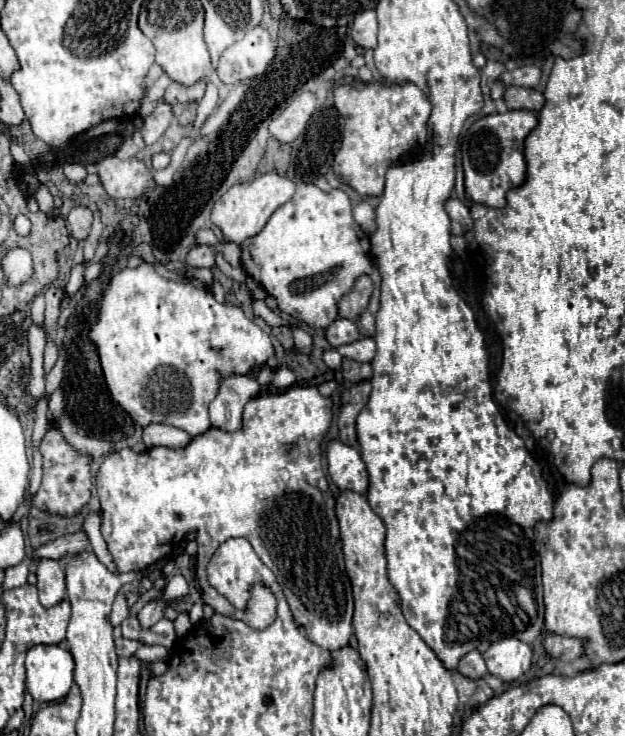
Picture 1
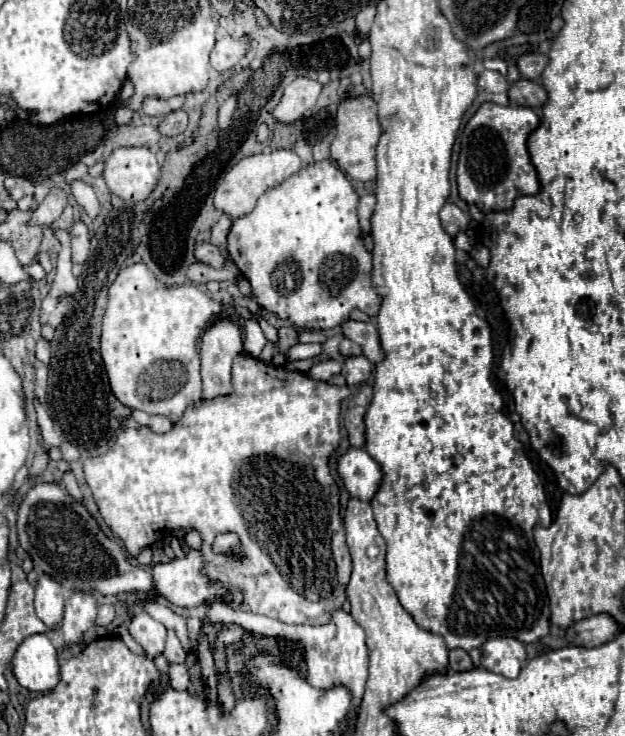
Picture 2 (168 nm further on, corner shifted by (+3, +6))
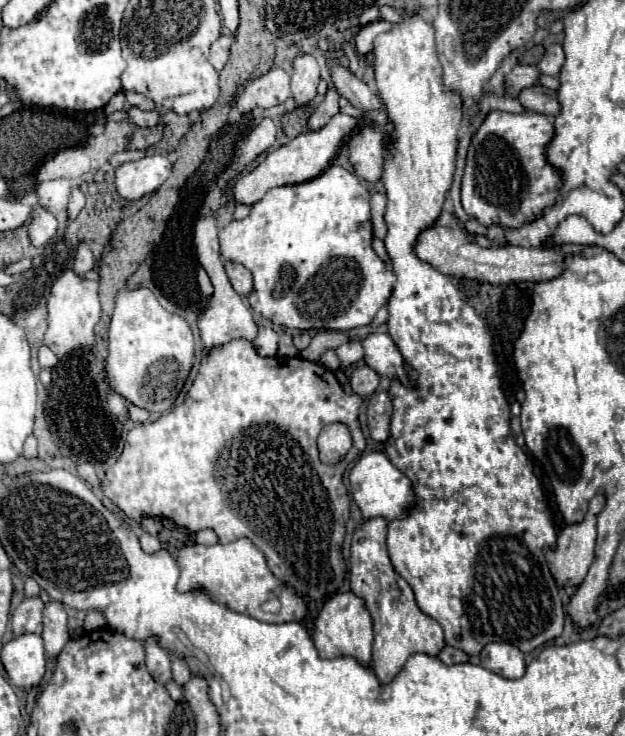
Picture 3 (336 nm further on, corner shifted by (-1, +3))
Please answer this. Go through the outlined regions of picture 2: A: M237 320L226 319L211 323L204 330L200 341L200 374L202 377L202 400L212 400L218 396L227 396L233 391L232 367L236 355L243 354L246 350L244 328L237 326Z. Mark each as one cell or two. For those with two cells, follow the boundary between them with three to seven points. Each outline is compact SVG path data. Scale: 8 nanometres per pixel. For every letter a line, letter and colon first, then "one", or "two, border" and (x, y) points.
A: one

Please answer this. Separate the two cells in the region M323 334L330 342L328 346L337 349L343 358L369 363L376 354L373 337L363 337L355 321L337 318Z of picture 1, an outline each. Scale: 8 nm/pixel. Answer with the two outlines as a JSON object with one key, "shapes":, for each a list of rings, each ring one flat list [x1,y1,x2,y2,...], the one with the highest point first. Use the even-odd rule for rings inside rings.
{"shapes":[[[337,318,334,320,328,329,323,330,323,334,326,334,328,338,328,346,333,349,339,349,339,346,356,342,361,340,363,334,360,333,357,323,346,318]],[[363,337,356,342,339,346,338,351,343,358,369,363,376,354,376,344,373,337]]]}

